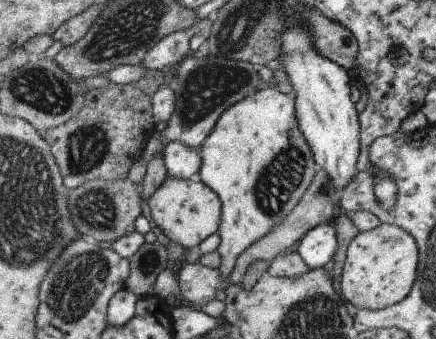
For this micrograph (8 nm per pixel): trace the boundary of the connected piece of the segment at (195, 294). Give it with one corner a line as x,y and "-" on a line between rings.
200,263
185,264
179,272
181,288
185,296
195,304
206,304
215,299
220,290
226,291
230,286
228,279
223,279
218,268
209,268

